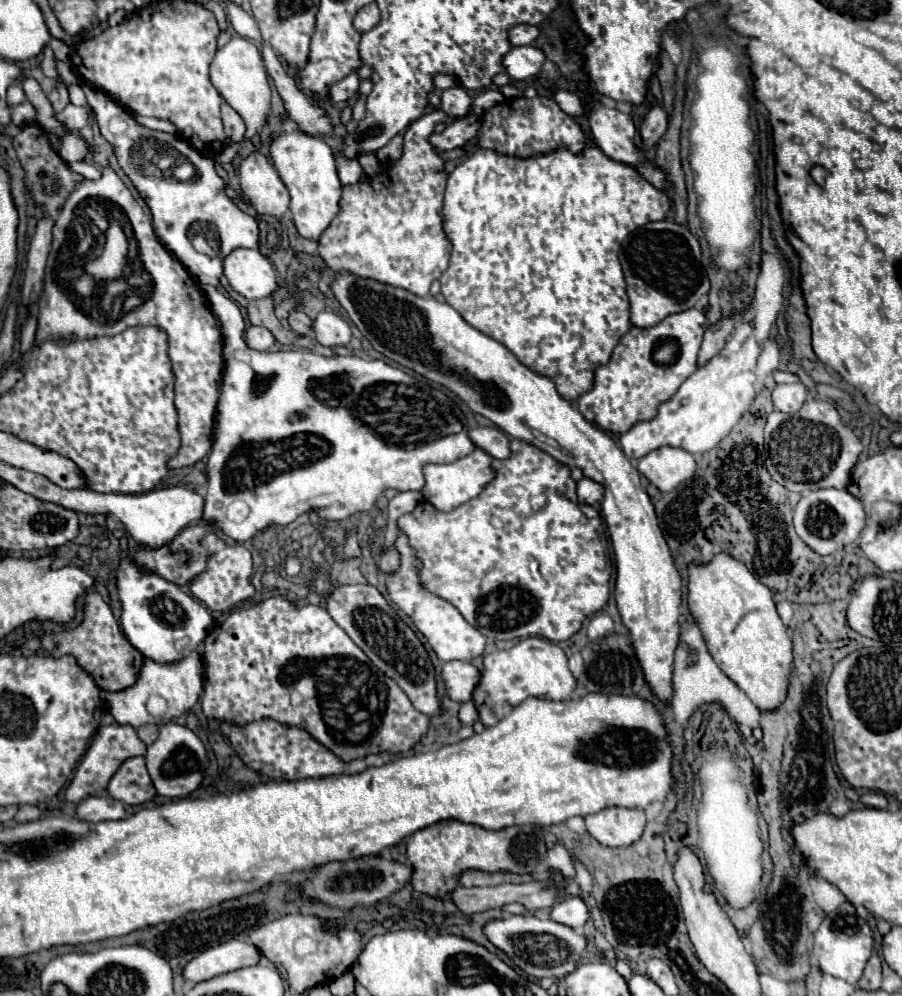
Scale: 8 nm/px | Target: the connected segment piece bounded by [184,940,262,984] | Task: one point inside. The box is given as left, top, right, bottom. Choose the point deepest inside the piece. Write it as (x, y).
(231, 955)

